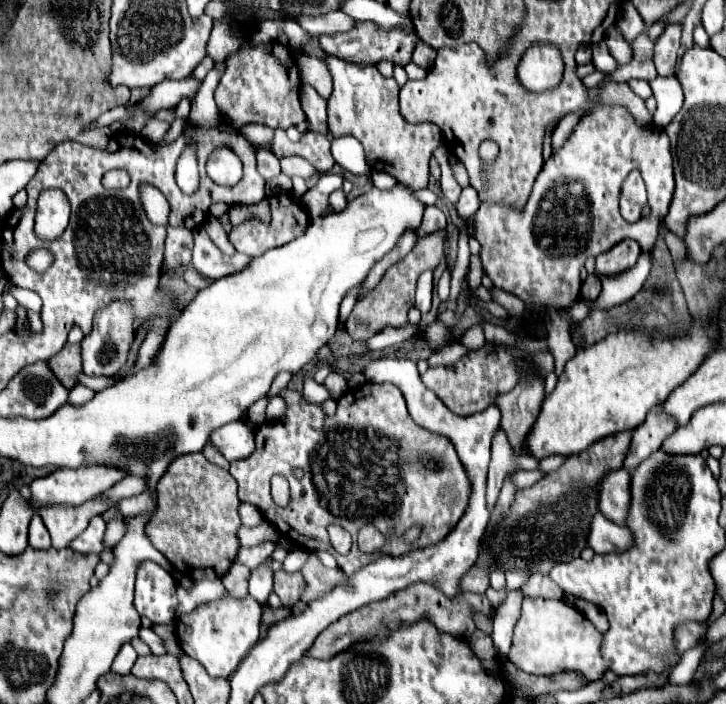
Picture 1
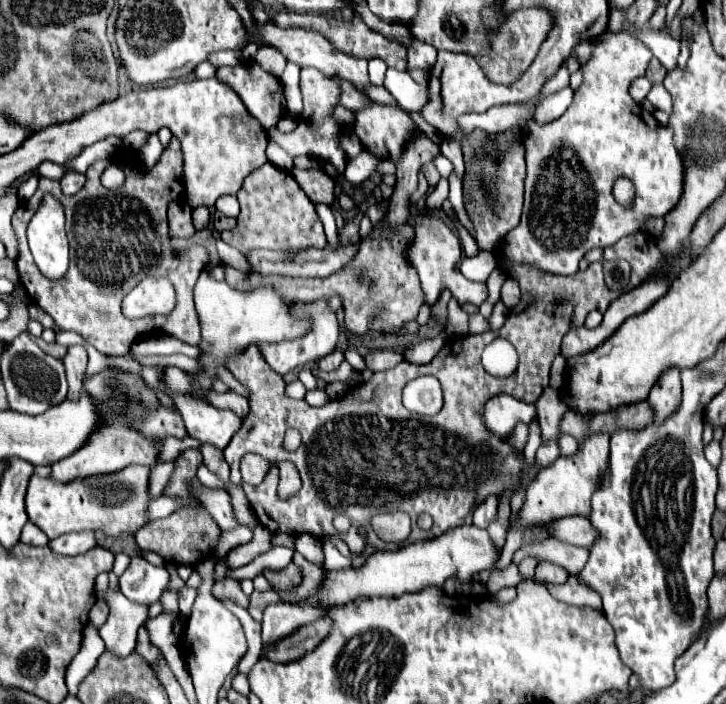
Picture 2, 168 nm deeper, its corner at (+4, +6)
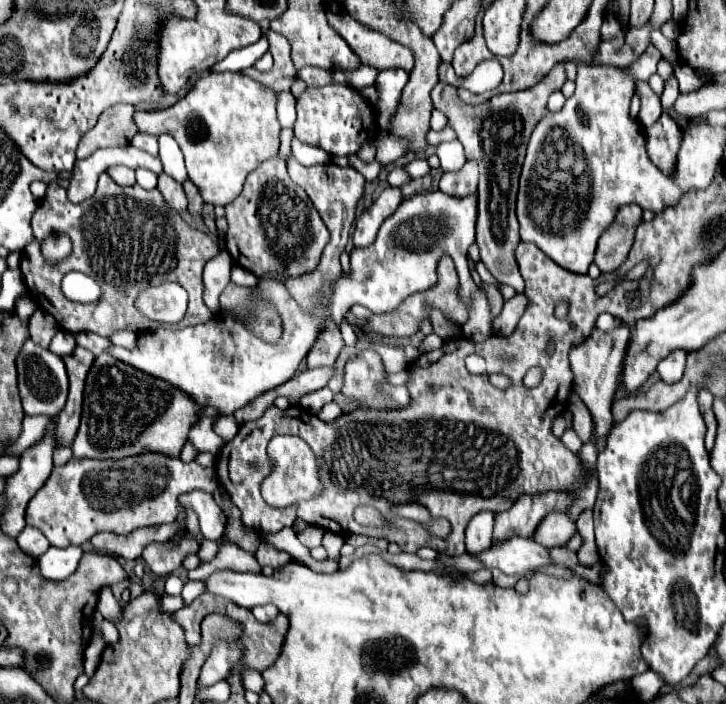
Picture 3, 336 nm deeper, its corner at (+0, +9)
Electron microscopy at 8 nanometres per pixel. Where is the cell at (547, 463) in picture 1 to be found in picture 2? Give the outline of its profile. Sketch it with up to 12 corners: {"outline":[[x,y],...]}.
{"outline":[[572,435],[560,437],[562,455],[578,451],[578,441]]}

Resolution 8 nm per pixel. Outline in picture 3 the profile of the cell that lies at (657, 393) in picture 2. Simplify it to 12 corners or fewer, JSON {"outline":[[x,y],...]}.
{"outline":[[674,350],[658,364],[656,372],[664,384],[682,378],[686,352]]}

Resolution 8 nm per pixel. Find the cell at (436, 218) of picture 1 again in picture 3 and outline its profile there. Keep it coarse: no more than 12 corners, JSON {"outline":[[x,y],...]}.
{"outline":[[470,160],[462,170],[446,172],[440,190],[454,198],[474,194],[478,166]]}

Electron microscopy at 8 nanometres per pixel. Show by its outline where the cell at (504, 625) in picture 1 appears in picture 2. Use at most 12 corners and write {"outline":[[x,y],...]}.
{"outline":[[526,557],[519,565],[523,577],[532,577],[539,560]]}

